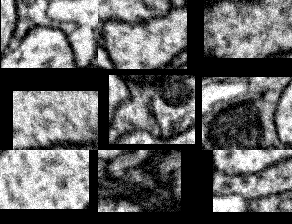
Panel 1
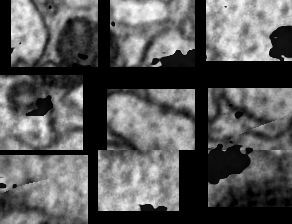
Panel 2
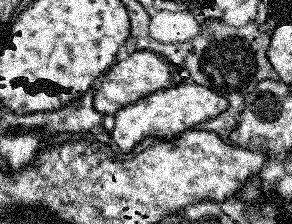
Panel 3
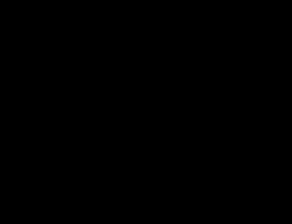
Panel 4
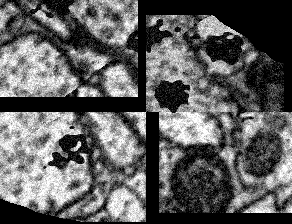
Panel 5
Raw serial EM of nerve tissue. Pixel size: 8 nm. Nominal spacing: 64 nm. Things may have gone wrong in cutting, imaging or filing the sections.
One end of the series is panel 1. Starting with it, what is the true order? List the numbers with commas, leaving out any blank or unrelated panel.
1, 2, 3, 5

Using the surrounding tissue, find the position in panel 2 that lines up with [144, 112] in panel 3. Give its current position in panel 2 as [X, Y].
[167, 120]

